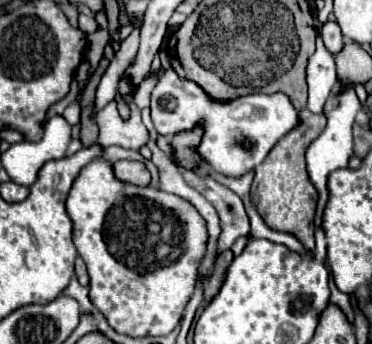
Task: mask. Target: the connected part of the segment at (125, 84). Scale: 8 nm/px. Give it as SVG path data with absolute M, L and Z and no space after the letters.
M127 74L121 76L121 80L119 80L118 83L118 90L121 92L121 98L123 98L127 104L134 100L133 92L137 89L139 89L139 86L133 86L133 82L131 82L131 78L129 78Z

